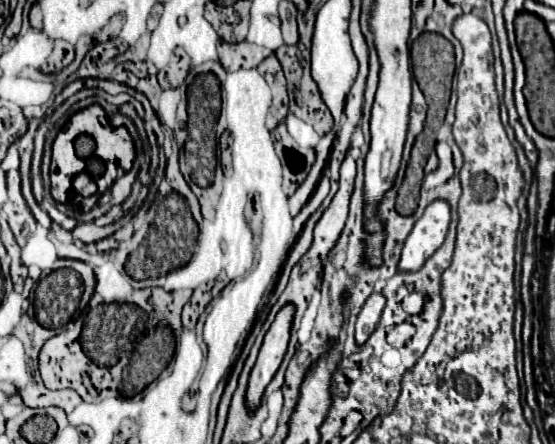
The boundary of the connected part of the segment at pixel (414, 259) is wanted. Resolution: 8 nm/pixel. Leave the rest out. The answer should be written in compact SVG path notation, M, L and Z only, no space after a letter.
M444 198L432 200L408 234L400 258L400 270L416 270L446 238L450 224L450 204Z

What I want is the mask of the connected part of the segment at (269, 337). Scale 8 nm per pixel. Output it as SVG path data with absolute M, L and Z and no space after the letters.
M292 304L284 306L278 312L276 320L272 322L270 330L264 336L264 344L262 344L258 360L250 372L250 382L248 382L248 390L246 390L248 412L254 412L260 406L264 388L274 378L274 374L286 354L286 346L290 340L290 324L292 324Z

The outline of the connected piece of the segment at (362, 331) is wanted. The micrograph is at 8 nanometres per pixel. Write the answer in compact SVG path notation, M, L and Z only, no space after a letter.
M372 292L368 296L368 300L362 306L358 320L356 320L356 342L358 344L364 344L368 340L368 336L374 332L374 328L380 320L380 314L384 310L384 304L386 304L386 298L382 292Z

